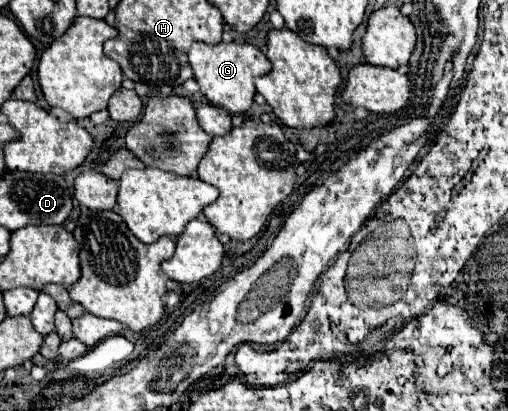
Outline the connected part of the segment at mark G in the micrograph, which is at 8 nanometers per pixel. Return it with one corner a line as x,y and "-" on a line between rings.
196,42
190,52
188,52
188,60
192,64
194,70
194,78
200,84
202,94
220,108
226,108
230,114
246,114
254,102
254,94
256,94
256,86
254,86
254,78
256,76
264,76
272,70
270,60
264,56
262,50
250,46
250,44
202,44

